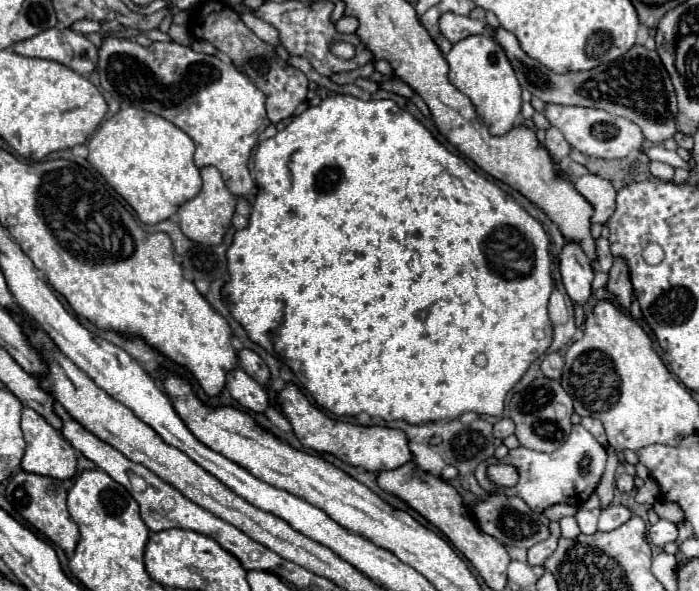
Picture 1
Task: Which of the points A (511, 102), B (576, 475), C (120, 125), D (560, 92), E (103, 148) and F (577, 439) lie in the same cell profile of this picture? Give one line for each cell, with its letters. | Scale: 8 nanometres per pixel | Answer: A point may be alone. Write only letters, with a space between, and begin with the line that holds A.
A
B F
C E
D

